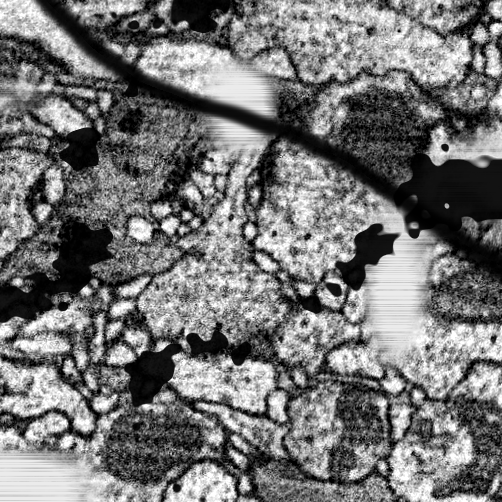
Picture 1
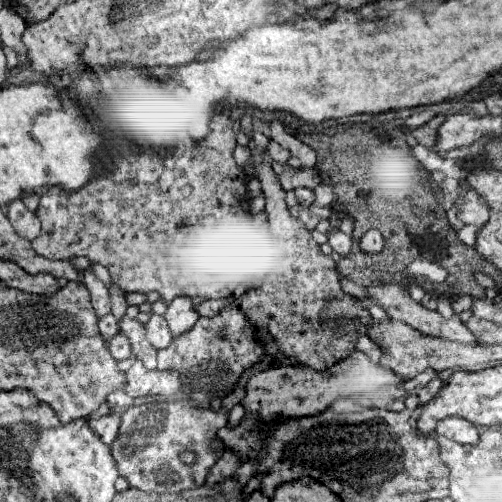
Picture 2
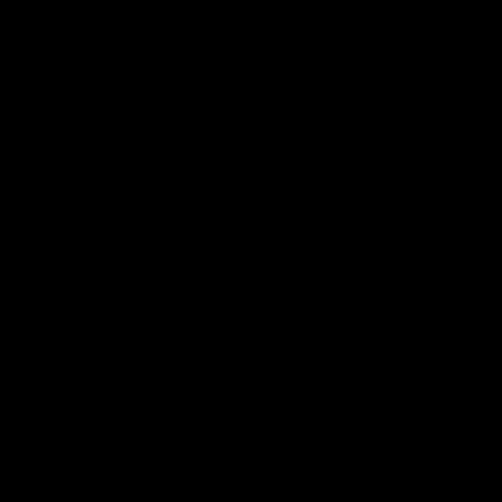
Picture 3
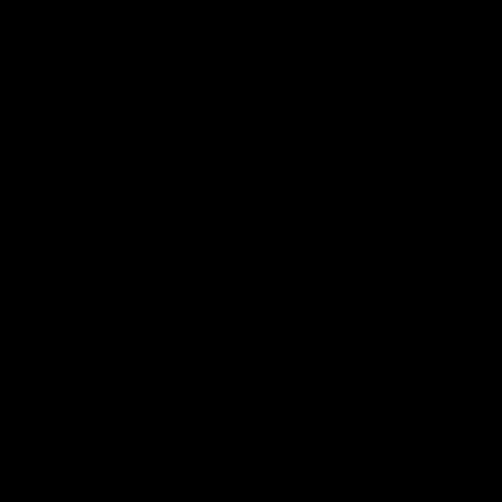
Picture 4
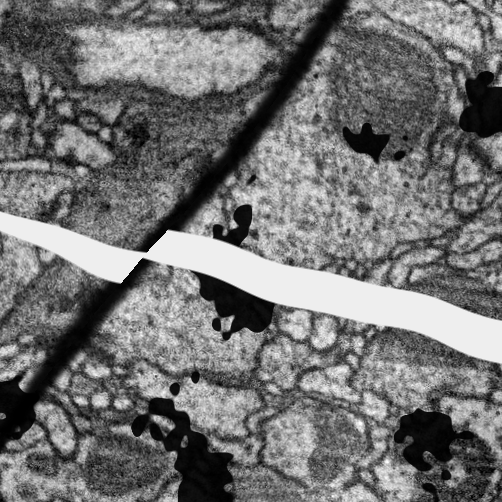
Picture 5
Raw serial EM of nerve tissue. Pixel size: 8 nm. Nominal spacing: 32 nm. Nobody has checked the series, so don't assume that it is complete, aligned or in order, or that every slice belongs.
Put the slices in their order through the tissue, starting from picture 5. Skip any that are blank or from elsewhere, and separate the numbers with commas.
5, 1, 2

